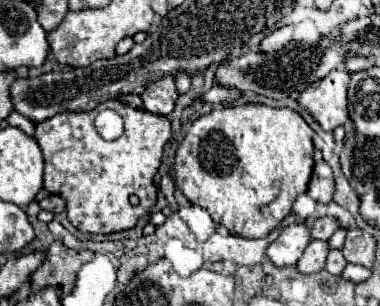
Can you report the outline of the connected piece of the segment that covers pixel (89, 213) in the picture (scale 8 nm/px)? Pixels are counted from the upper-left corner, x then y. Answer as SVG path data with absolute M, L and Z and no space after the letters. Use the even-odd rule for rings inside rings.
M103 102L91 112L61 112L49 120L43 120L35 128L35 140L39 142L43 156L45 156L45 190L59 194L67 200L67 216L75 228L81 232L91 232L91 234L111 234L119 230L133 228L137 220L155 204L157 198L157 188L153 184L153 176L157 174L163 158L163 146L171 138L171 124L165 116L151 114L147 110L133 110L129 106L123 106L119 102ZM111 108L115 110L123 120L125 120L125 132L121 138L113 142L105 142L95 126L93 120L95 116ZM135 194L139 196L139 204L133 206L129 202L129 196Z

